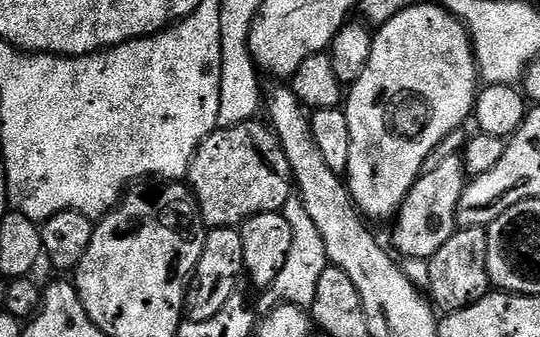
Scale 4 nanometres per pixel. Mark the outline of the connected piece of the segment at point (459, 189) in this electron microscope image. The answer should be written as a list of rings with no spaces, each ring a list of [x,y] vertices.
[[[455,152],[448,153],[445,160],[433,172],[422,173],[405,196],[403,205],[394,219],[395,246],[403,253],[404,259],[431,258],[449,236],[457,229],[457,212],[461,196],[469,181],[469,175],[463,165],[462,157]]]

